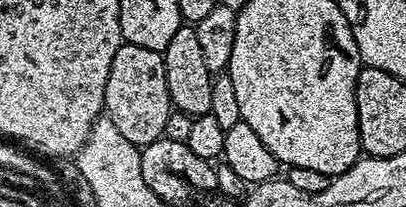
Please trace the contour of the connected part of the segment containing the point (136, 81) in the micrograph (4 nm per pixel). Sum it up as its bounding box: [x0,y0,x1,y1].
[105,43,173,149]

